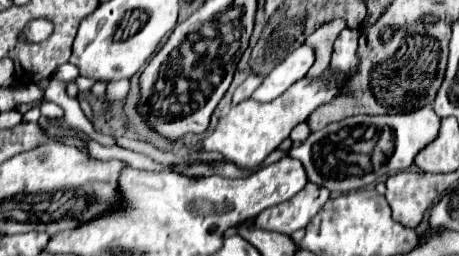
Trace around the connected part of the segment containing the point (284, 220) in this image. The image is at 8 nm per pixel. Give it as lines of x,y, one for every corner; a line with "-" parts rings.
308,183
308,187
304,187
300,191
300,195
292,197
288,203
282,203
282,205
270,207
268,211
262,211
254,219
252,227
292,235
296,229
302,229
310,223
310,219
320,211
320,207
326,203
328,197
330,197
328,189

